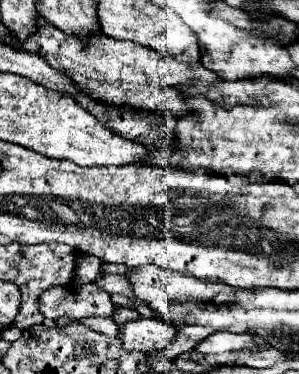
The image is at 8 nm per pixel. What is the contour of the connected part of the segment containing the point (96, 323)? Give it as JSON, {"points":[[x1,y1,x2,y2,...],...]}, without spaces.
{"points":[[87,317,87,319,83,319,83,325,91,327,93,331,99,331,99,333,111,335,111,337,117,335,115,323,113,323,113,319,109,319,109,317]]}

